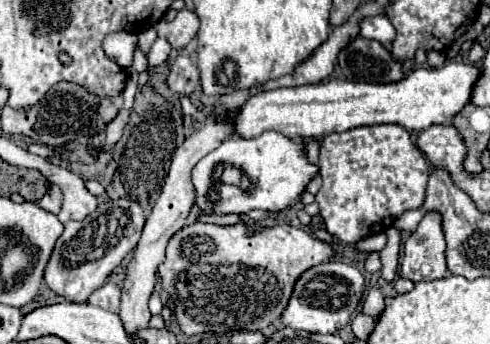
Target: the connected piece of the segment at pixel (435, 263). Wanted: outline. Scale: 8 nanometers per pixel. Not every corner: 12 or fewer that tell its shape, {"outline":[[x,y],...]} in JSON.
{"outline":[[439,213],[405,241],[399,271],[415,283],[445,277]]}

